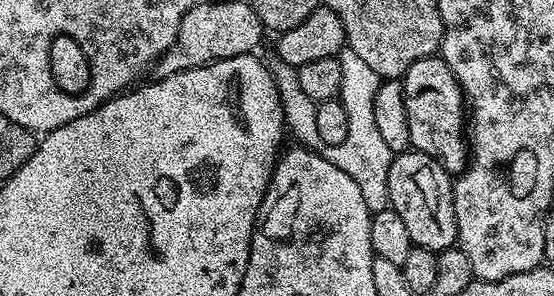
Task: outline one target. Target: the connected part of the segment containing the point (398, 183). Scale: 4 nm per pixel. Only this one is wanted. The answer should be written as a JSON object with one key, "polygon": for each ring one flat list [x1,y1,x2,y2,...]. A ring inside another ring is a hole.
{"polygon":[[417,151,397,154,388,167,388,199,390,200,389,208,394,209,396,215,400,215,400,220,404,223,415,245,431,249,436,254,441,249,455,248,458,228,454,210,454,182,451,174,447,173,443,165,436,163,436,159]]}

